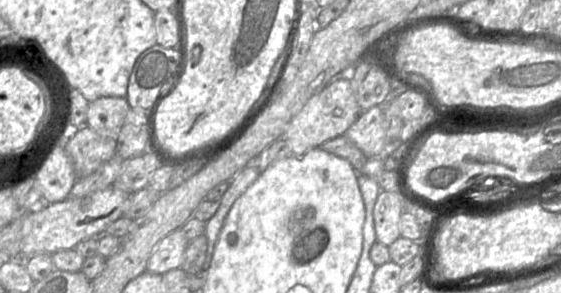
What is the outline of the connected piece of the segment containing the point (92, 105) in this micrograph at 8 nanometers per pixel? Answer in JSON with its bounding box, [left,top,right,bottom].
[87,97,130,139]

